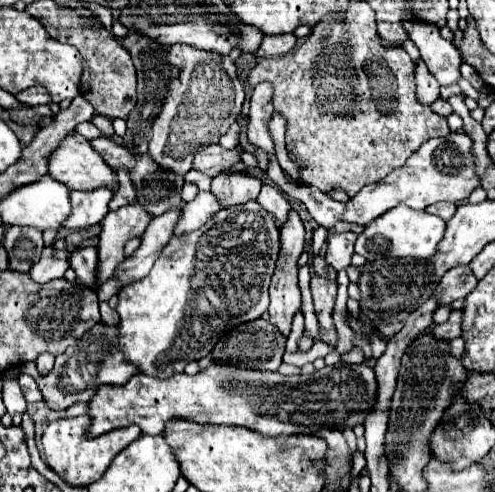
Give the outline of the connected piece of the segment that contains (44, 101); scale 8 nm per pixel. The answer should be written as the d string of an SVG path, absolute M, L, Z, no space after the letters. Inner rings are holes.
M33 86L30 87L30 89L26 89L26 91L22 91L22 93L18 93L16 99L18 99L20 103L32 105L32 107L34 107L34 105L48 105L48 103L52 103L50 93L41 86Z

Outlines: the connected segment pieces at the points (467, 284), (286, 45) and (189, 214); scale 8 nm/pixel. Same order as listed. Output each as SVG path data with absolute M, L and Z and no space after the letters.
M454 267L446 271L446 275L440 279L434 297L438 299L438 305L450 305L456 299L464 299L474 287L476 277L470 273L470 267Z
M294 33L286 35L274 35L274 37L264 37L262 45L254 53L254 57L276 57L276 55L286 55L294 49L296 37Z
M212 193L196 195L194 201L182 205L182 219L178 219L178 227L174 227L174 235L186 235L190 231L200 229L218 211L220 203Z

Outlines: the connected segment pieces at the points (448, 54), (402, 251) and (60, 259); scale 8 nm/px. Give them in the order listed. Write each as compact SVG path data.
M406 15L402 19L406 35L418 47L422 61L426 63L428 71L438 79L440 85L452 85L460 79L460 53L452 41L446 41L440 35L440 29L422 23L416 15Z
M398 205L378 219L374 223L368 223L364 231L356 239L356 253L366 257L368 261L380 259L380 257L416 257L416 259L430 259L430 255L436 253L436 245L442 239L446 229L446 223L430 215L426 211L414 211L406 205Z
M44 247L40 261L30 269L30 277L36 283L48 283L52 279L64 277L68 269L68 251L60 251L54 247Z

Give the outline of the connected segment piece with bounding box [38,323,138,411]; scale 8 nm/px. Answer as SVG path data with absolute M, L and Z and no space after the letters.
M98 323L92 327L74 347L68 347L64 355L56 357L54 369L38 379L38 387L42 391L42 399L48 409L60 411L68 409L74 403L88 401L90 395L96 393L100 385L122 385L126 383L138 369L122 359L124 353L118 349L118 327L108 327Z

